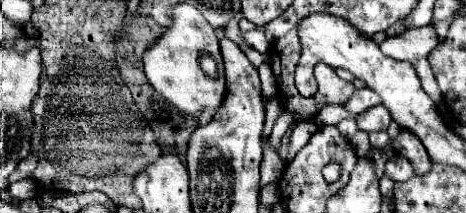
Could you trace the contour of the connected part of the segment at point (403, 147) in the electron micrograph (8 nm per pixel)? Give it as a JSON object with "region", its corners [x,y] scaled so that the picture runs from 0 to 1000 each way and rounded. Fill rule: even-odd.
{"region":[[[865,606],[861,634],[856,634],[848,662],[839,662],[839,671],[843,671],[843,690],[848,690],[848,709],[852,709],[856,728],[865,728],[865,737],[878,746],[878,765],[882,765],[886,793],[891,793],[891,822],[912,822],[912,812],[925,803],[929,756],[925,756],[925,737],[916,728],[908,671],[903,671],[891,634],[882,634],[882,615],[873,624],[873,615]]]}

